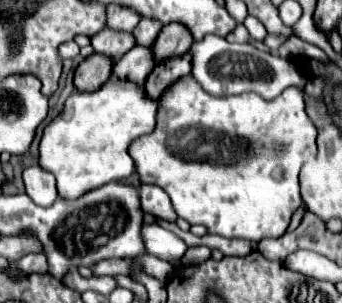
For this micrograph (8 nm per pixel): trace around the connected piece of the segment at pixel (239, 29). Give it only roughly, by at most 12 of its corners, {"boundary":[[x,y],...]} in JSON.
{"boundary":[[242,23],[236,25],[230,35],[230,43],[246,43],[248,37],[246,27]]}

